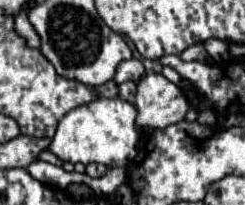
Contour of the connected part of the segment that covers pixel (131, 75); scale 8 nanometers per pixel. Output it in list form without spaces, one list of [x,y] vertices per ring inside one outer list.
[[[129,59],[129,61],[123,61],[123,63],[119,63],[119,67],[117,67],[117,73],[115,73],[115,83],[117,85],[121,85],[121,83],[125,83],[125,81],[139,81],[141,77],[143,77],[143,73],[145,73],[145,69],[143,69],[143,65],[141,65],[141,61],[139,59]]]

